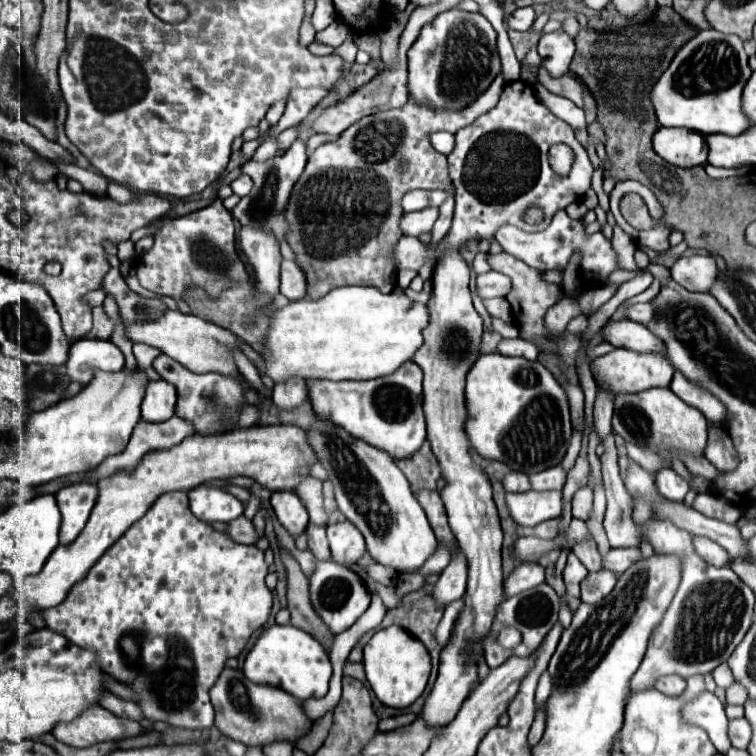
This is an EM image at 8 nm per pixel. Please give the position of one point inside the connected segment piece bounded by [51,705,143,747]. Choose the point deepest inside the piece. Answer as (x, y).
(95, 724)

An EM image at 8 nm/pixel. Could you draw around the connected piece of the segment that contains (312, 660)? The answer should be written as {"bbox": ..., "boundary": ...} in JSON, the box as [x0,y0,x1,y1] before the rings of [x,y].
{"bbox":[243,623,333,701],"boundary":[[[273,623],[261,631],[259,639],[249,649],[243,663],[243,673],[247,675],[247,679],[255,683],[271,683],[273,687],[281,687],[295,699],[305,701],[311,697],[323,697],[329,691],[333,669],[331,669],[329,653],[323,649],[323,645],[317,639],[293,627],[291,623],[287,625]]]}

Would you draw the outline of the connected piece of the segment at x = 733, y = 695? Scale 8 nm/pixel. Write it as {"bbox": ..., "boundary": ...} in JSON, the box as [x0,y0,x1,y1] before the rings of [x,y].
{"bbox":[727,683,747,705],"boundary":[[[733,683],[729,689],[727,689],[727,703],[733,703],[733,705],[743,705],[747,699],[747,689],[741,685],[741,683]]]}

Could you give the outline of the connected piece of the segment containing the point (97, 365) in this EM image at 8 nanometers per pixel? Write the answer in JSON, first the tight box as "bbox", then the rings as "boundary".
{"bbox":[65,339,125,385],"boundary":[[[81,339],[69,349],[69,359],[65,363],[67,377],[81,385],[89,383],[95,371],[117,373],[125,365],[123,353],[117,345],[103,339]]]}

